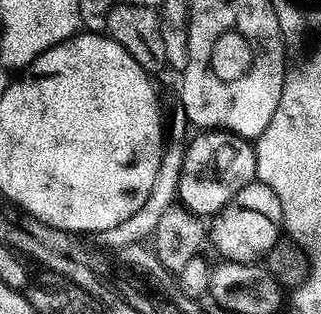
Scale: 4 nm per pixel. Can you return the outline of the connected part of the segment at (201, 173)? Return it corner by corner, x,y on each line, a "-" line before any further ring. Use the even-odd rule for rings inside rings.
214,129
199,132
195,139
186,143
186,154
184,156
183,171
180,172
178,201
184,207
193,211
198,216
207,214
218,215
228,209
234,203
237,192
245,188
255,178
255,148
248,139
242,138
240,134
233,134
229,130

